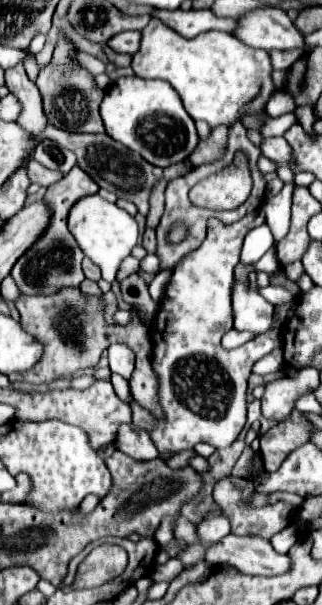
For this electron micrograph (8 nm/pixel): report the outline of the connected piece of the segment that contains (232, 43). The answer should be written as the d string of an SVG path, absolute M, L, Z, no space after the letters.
M151 20L147 28L141 30L141 46L139 50L133 54L131 60L131 68L137 76L141 78L161 78L167 80L181 96L185 110L189 112L189 116L193 120L205 120L209 122L211 128L225 124L231 126L237 120L241 120L247 114L263 114L265 116L265 126L261 128L263 137L283 136L284 133L297 122L294 113L287 113L279 117L273 118L265 114L265 104L271 98L271 94L275 92L275 86L271 82L271 58L265 50L257 50L251 48L243 42L239 42L235 36L227 34L227 32L203 32L195 38L183 38L181 34L177 34L175 30L171 30L169 26L165 26L159 20Z

